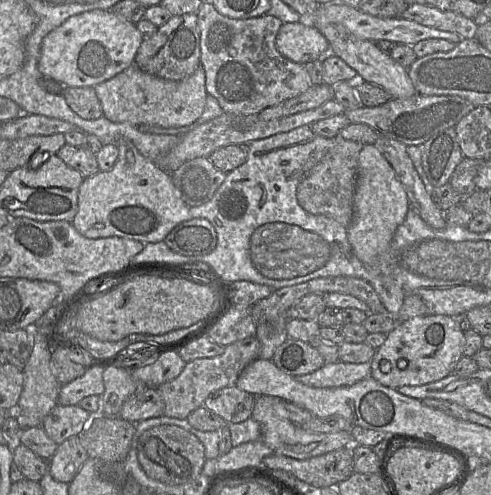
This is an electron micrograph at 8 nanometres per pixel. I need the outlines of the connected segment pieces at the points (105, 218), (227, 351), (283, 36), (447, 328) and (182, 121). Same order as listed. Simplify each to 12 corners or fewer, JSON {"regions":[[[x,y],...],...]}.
{"regions":[[[129,139],[84,178],[71,223],[90,239],[161,242],[192,218],[171,173]],[[252,336],[187,362],[157,387],[164,416],[187,419],[259,357]],[[300,21],[281,25],[276,48],[298,64],[330,53],[324,35]],[[452,317],[396,323],[370,375],[397,389],[438,381],[463,356]],[[132,64],[93,88],[109,121],[192,124],[208,95],[201,65],[170,81]]]}

